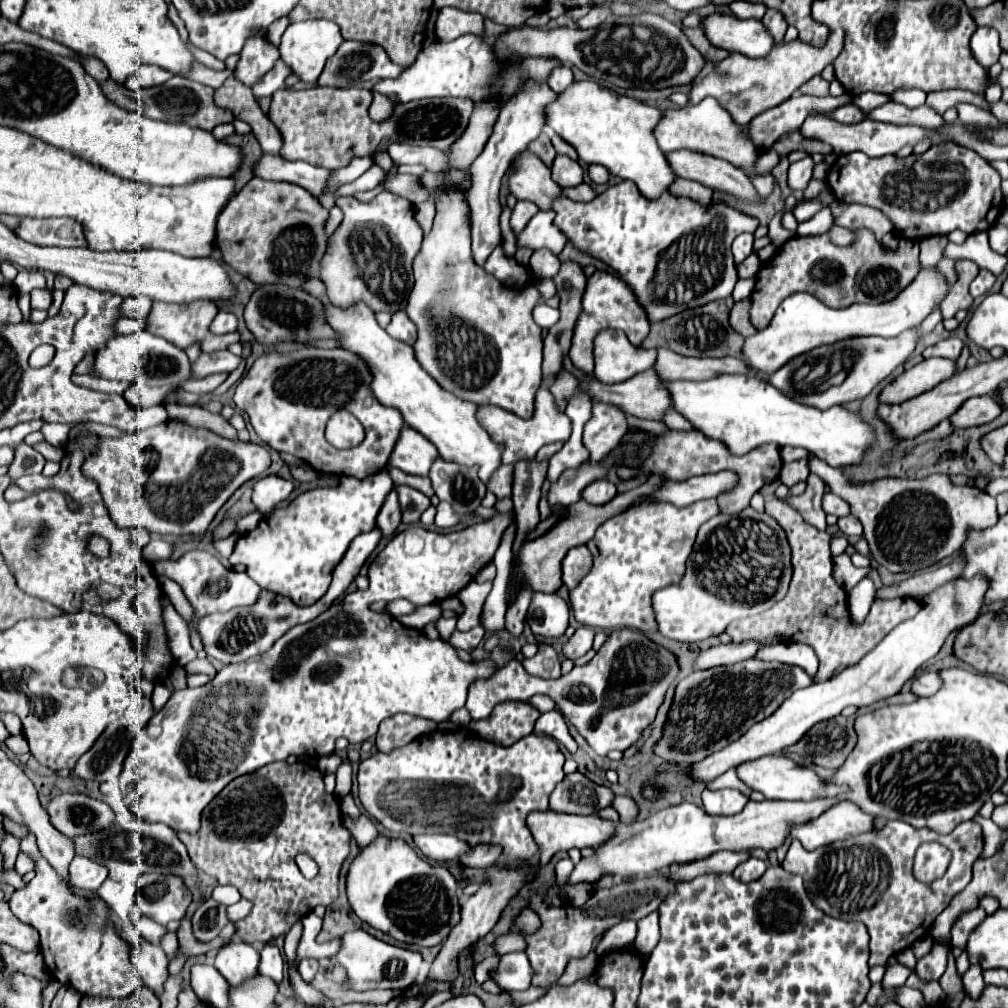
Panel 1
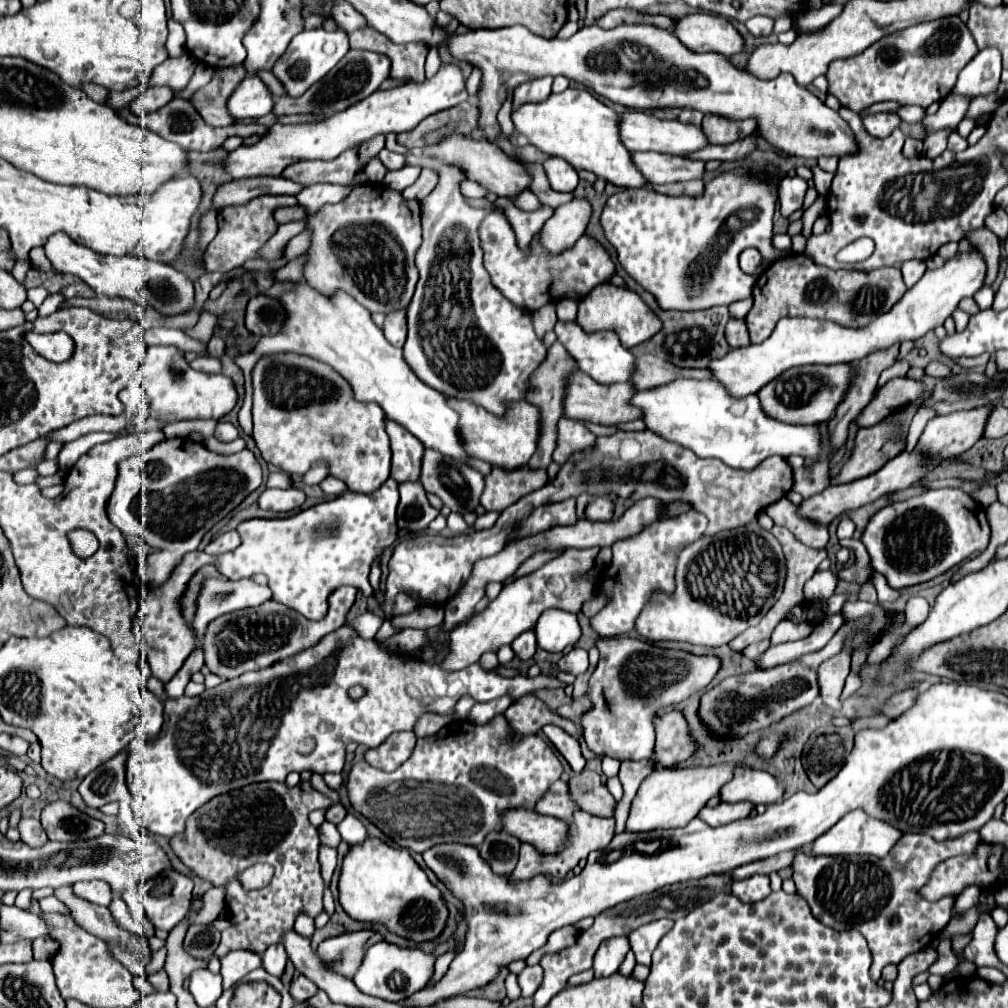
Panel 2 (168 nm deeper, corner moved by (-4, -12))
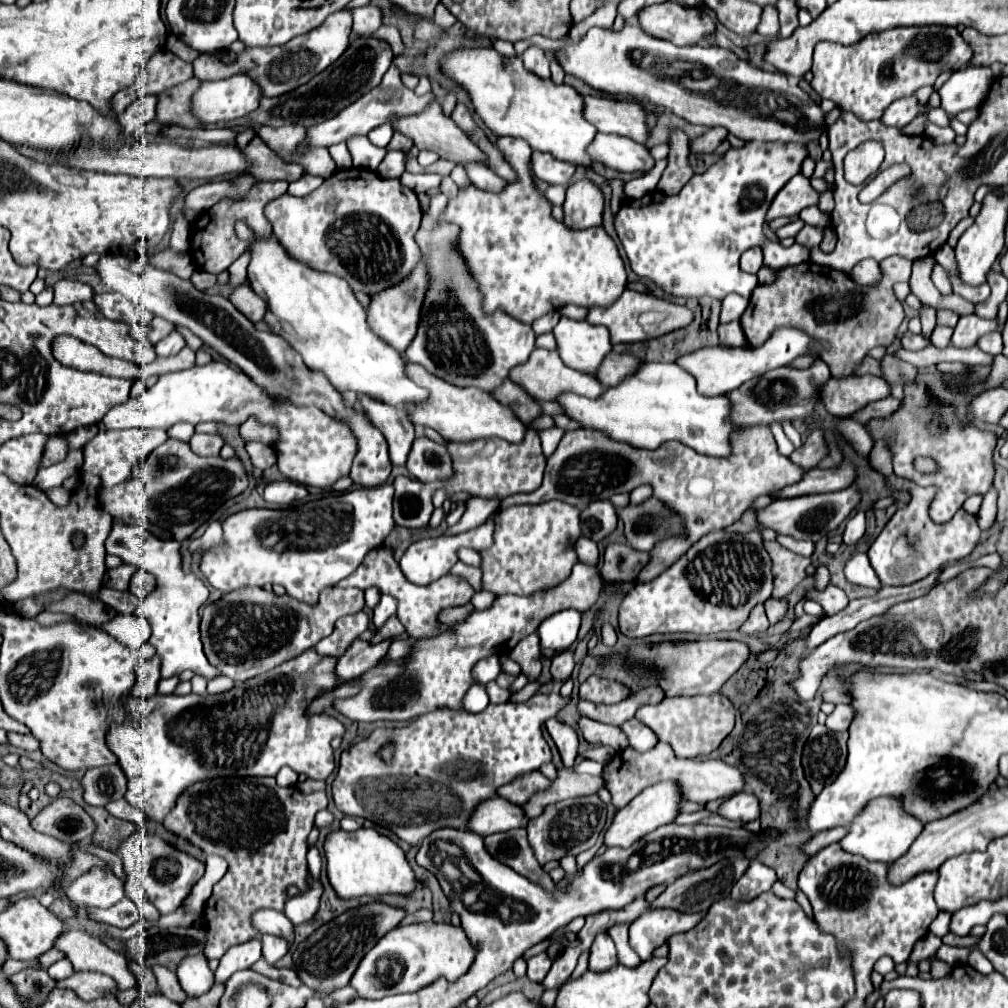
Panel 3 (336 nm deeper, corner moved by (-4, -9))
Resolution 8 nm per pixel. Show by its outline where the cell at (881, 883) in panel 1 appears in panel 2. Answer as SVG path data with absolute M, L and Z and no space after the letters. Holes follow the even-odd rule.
M977 831L963 833L953 841L935 841L929 835L903 835L885 859L799 853L793 863L793 881L797 885L797 893L809 903L811 913L823 925L837 931L857 929L863 933L873 955L871 979L877 981L885 965L897 965L909 953L925 949L949 923L955 899L945 897L933 903L927 901L919 889L929 881L935 865L955 855L973 853L979 841L981 837Z

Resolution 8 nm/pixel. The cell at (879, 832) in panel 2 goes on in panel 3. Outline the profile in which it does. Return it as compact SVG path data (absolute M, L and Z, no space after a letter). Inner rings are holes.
M875 798L865 806L865 810L861 810L861 814L857 814L857 818L853 818L853 822L847 826L847 836L839 844L849 854L859 854L877 862L893 862L909 850L921 830L923 824L909 816L897 798Z

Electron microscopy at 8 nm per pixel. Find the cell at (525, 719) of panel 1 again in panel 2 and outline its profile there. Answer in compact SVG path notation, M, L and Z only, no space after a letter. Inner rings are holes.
M523 695L519 699L515 699L511 703L511 707L505 711L505 717L509 721L509 725L519 733L519 735L529 735L529 733L539 733L543 725L553 723L553 725L561 725L561 729L565 729L569 735L573 737L581 737L583 735L583 727L581 723L575 723L571 719L565 719L561 715L557 715L555 711L551 711L541 699L537 699L535 695Z

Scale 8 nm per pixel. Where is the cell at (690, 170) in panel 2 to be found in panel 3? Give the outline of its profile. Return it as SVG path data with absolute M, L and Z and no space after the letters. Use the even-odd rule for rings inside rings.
M597 134L589 146L589 154L595 162L601 162L619 172L651 172L655 160L643 144L615 134Z

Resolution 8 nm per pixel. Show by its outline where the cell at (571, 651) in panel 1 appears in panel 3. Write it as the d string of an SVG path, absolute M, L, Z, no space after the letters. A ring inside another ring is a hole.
M561 652L551 662L551 676L553 680L567 680L575 668L573 652Z

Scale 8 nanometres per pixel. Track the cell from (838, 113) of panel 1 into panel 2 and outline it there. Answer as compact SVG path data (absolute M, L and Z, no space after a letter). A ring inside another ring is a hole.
M875 113L865 115L863 125L873 137L889 137L901 123L901 117L897 113Z

